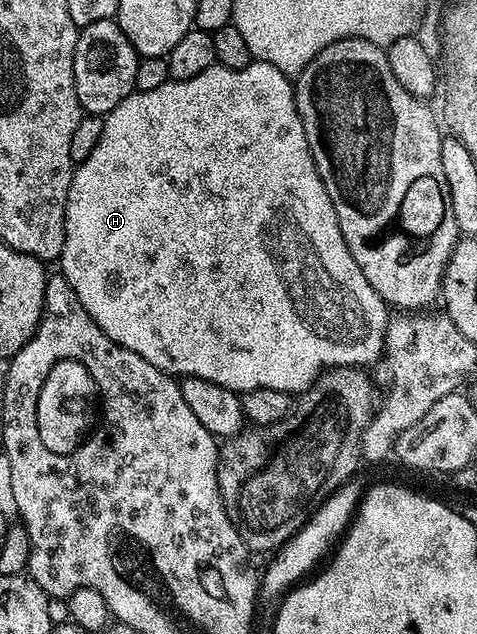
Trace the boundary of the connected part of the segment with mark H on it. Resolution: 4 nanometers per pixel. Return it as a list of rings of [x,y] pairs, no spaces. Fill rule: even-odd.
[[[251,60],[248,68],[228,68],[217,64],[209,66],[200,76],[192,76],[188,80],[173,80],[160,84],[160,88],[151,90],[135,90],[133,94],[120,100],[112,112],[108,112],[102,118],[102,131],[100,140],[96,140],[96,148],[88,156],[88,160],[77,163],[74,167],[72,184],[68,188],[68,200],[64,208],[64,248],[60,259],[60,272],[72,284],[72,292],[76,292],[78,302],[96,320],[96,324],[108,336],[108,340],[116,340],[124,348],[136,352],[136,356],[144,356],[148,364],[160,368],[164,373],[182,378],[199,378],[200,380],[212,380],[212,384],[220,384],[224,388],[235,392],[259,390],[260,388],[272,388],[276,392],[284,392],[291,396],[301,395],[314,385],[314,381],[326,371],[335,366],[353,366],[366,368],[378,362],[383,356],[385,344],[386,326],[388,321],[388,307],[378,293],[368,284],[364,272],[360,272],[356,260],[352,260],[352,252],[348,252],[348,244],[344,244],[344,232],[340,232],[340,220],[336,220],[336,208],[332,208],[332,196],[328,196],[328,188],[324,188],[324,180],[316,172],[316,164],[312,160],[312,152],[308,148],[308,136],[304,132],[304,124],[298,115],[298,109],[294,103],[294,82],[280,68],[276,68],[267,62]]]

